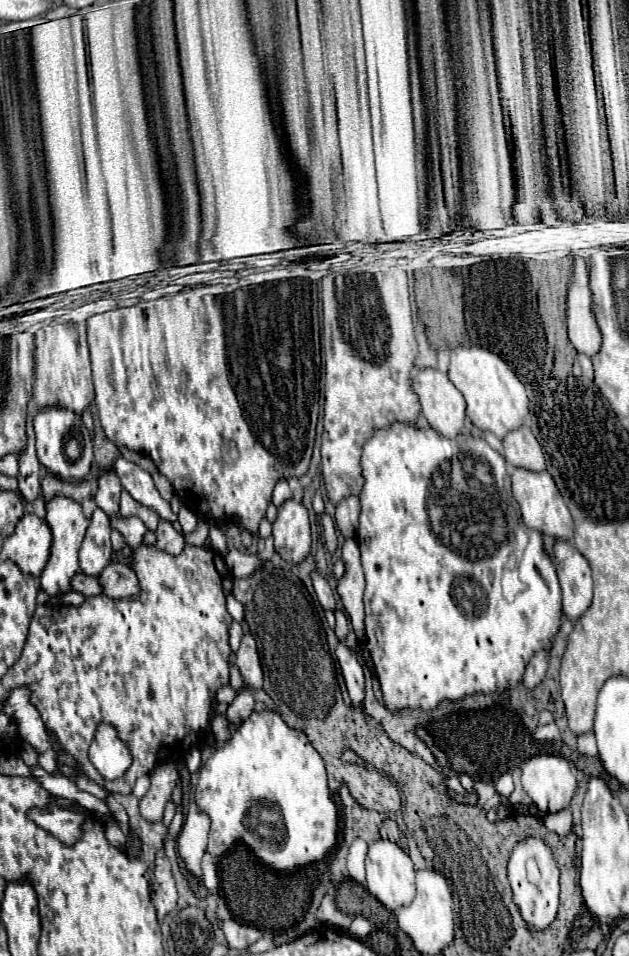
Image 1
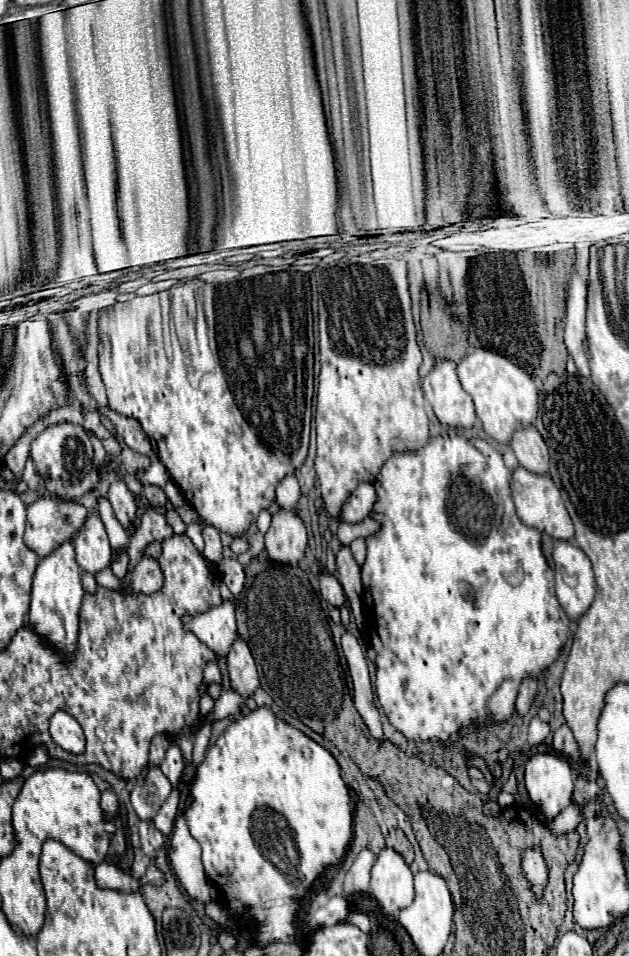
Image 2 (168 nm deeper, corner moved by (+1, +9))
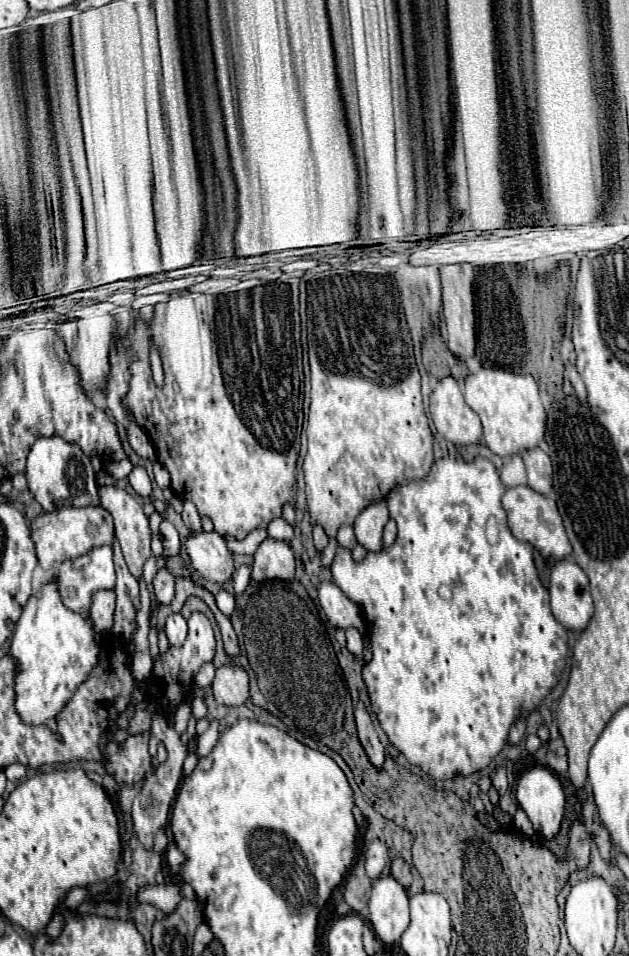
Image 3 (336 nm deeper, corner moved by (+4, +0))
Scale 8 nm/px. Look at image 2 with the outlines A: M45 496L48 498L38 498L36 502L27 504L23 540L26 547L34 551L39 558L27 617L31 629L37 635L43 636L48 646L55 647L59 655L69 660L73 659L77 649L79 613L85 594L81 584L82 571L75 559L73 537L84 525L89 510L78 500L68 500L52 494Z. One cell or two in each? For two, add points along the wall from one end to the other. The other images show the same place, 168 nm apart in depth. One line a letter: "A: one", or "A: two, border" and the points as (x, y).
A: two, border (72, 539), (65, 539), (50, 553), (39, 559)

